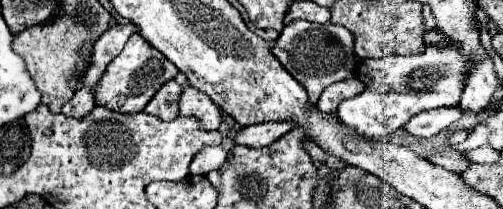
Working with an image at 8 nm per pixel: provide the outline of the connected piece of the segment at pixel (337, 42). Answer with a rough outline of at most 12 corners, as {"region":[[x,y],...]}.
{"region":[[295,20],[273,50],[315,104],[355,76],[353,34]]}

